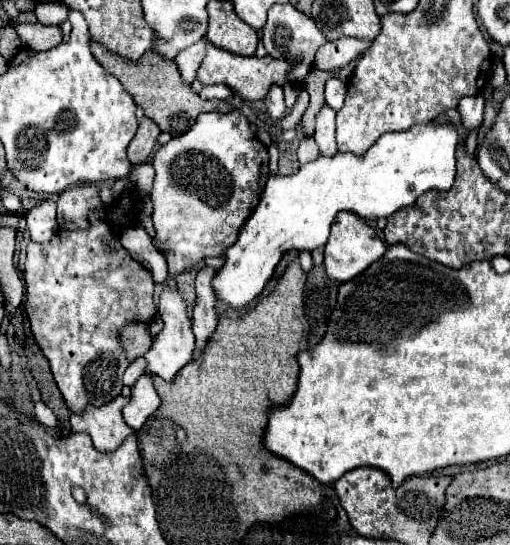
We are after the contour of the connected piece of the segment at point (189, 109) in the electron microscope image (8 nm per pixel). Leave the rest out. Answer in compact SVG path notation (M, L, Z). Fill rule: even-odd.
M91 40L91 52L97 58L97 62L123 84L123 88L133 96L135 104L145 112L145 116L151 118L163 132L169 132L171 136L181 136L183 132L187 132L201 112L231 110L225 100L201 100L195 92L191 92L191 86L181 82L175 62L161 58L157 52L147 52L139 62L133 62L117 54L111 54L105 46L99 46L99 42L95 40Z

